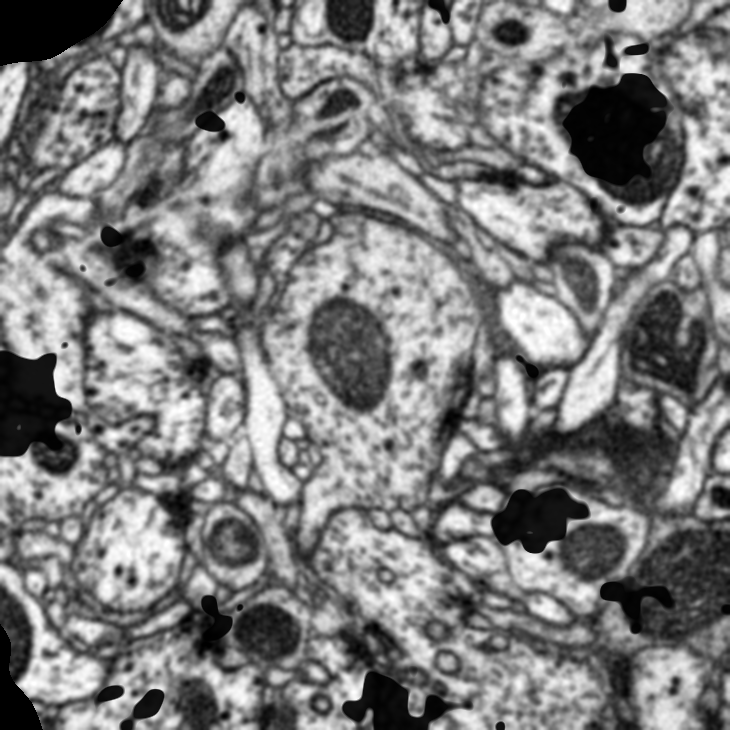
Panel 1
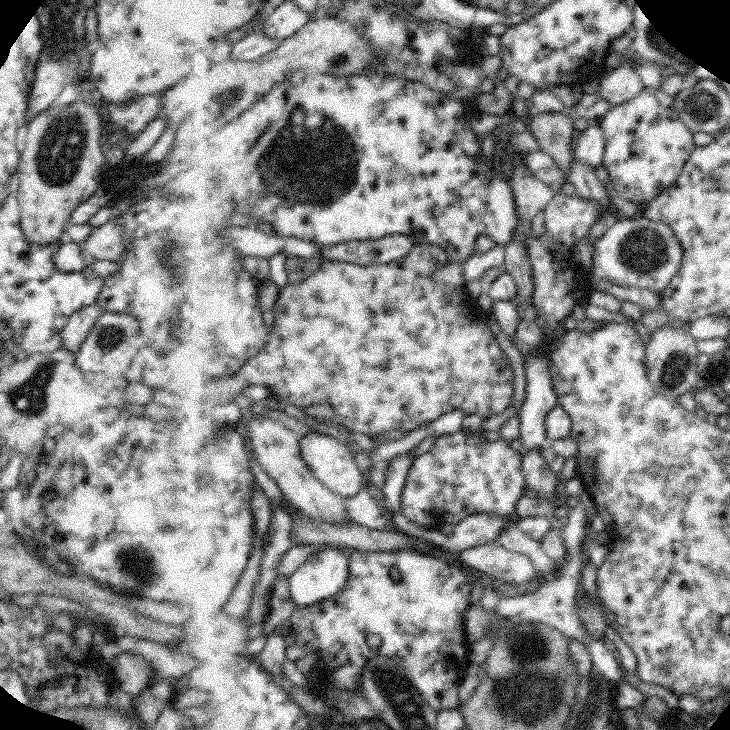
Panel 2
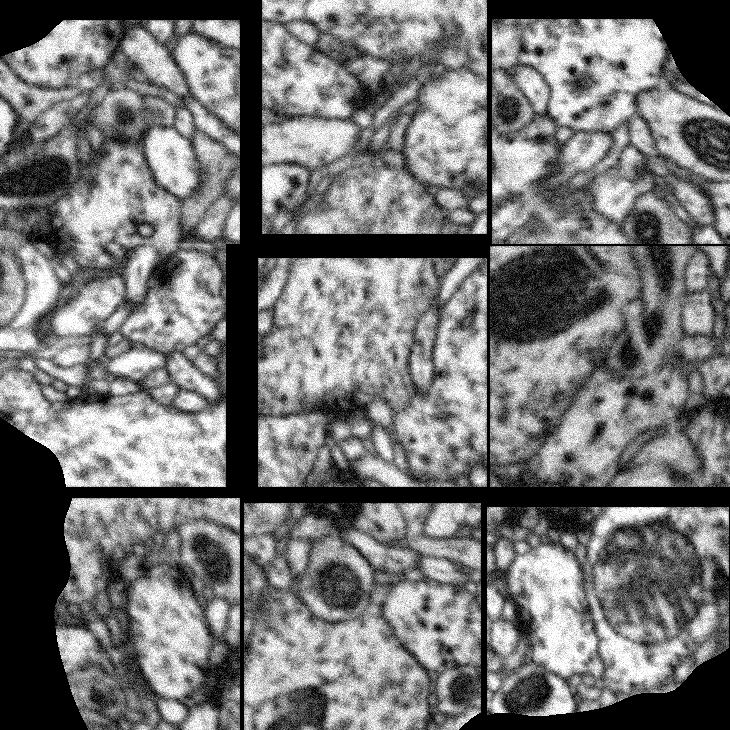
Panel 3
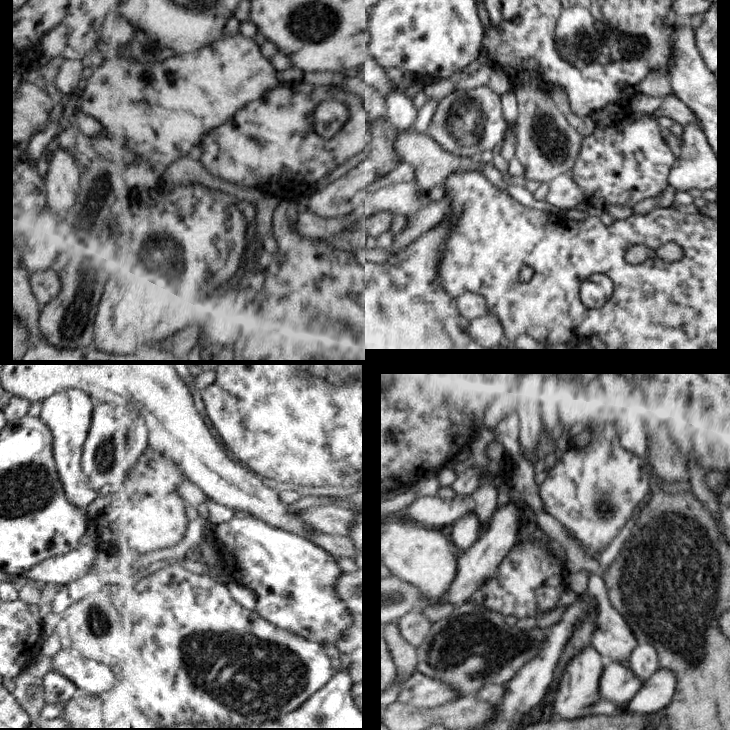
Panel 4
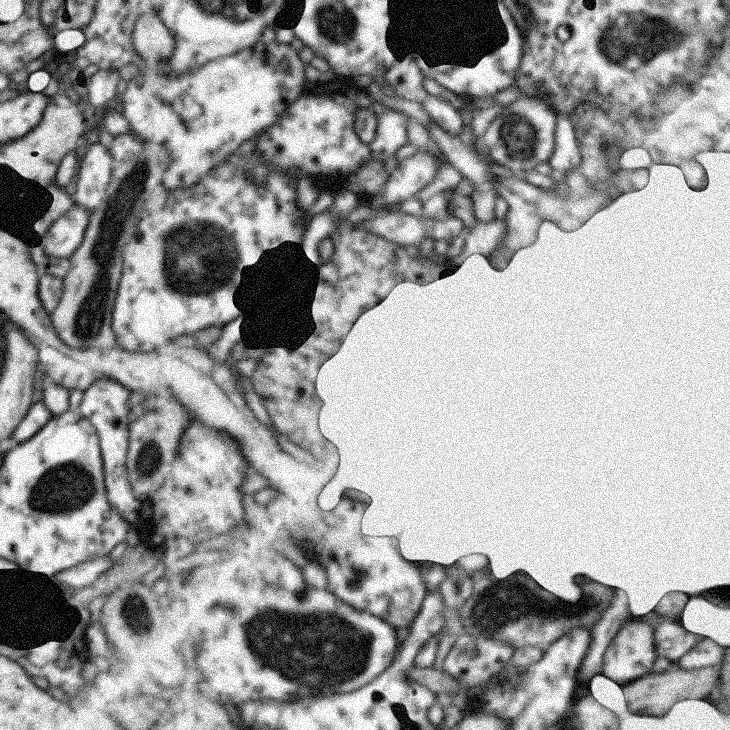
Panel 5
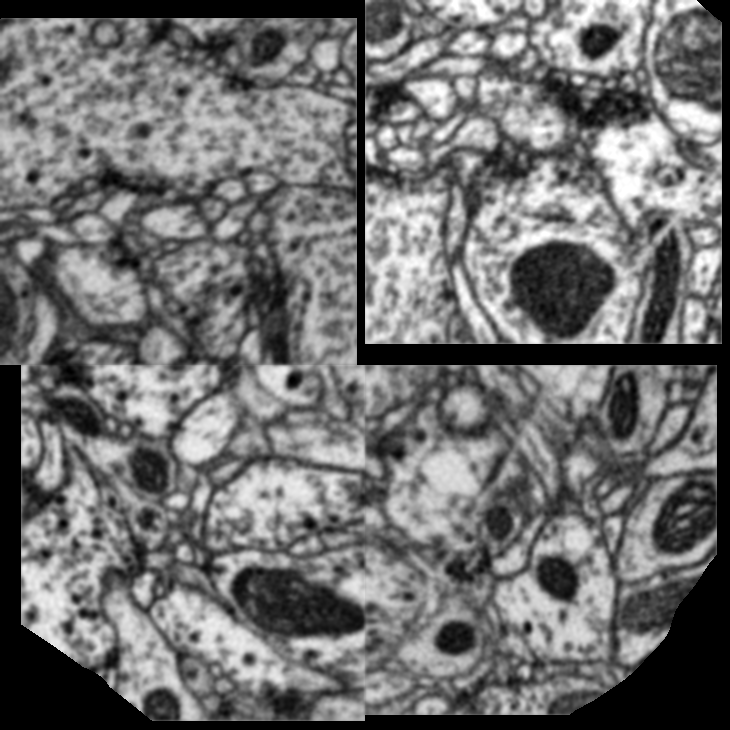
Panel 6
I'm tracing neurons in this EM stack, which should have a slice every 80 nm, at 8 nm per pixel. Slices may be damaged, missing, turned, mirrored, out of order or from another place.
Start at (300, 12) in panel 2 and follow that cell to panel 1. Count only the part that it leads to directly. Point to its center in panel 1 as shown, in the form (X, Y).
(94, 173)

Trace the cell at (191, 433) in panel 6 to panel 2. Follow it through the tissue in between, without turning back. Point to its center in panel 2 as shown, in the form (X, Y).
(323, 578)

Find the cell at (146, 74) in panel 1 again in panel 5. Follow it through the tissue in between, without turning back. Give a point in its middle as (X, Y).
(66, 235)

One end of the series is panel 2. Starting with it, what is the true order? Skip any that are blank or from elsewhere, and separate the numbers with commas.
2, 3, 6, 5, 4, 1

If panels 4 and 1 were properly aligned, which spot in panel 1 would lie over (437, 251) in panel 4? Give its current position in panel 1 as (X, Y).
(329, 499)

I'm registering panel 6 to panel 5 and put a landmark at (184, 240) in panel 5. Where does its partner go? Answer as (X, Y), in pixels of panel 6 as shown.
(587, 280)

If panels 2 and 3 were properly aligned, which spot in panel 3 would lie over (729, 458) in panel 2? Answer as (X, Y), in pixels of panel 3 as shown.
(92, 544)

